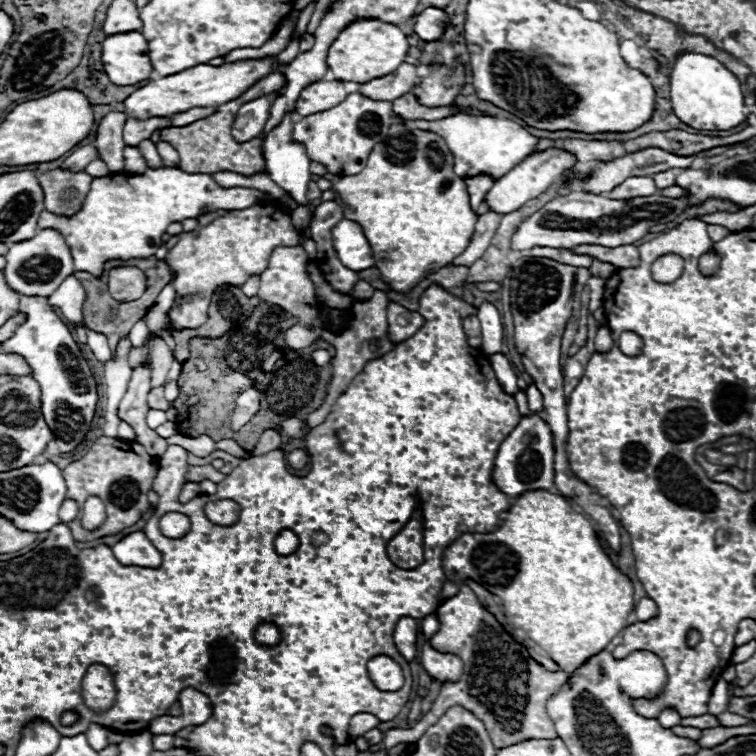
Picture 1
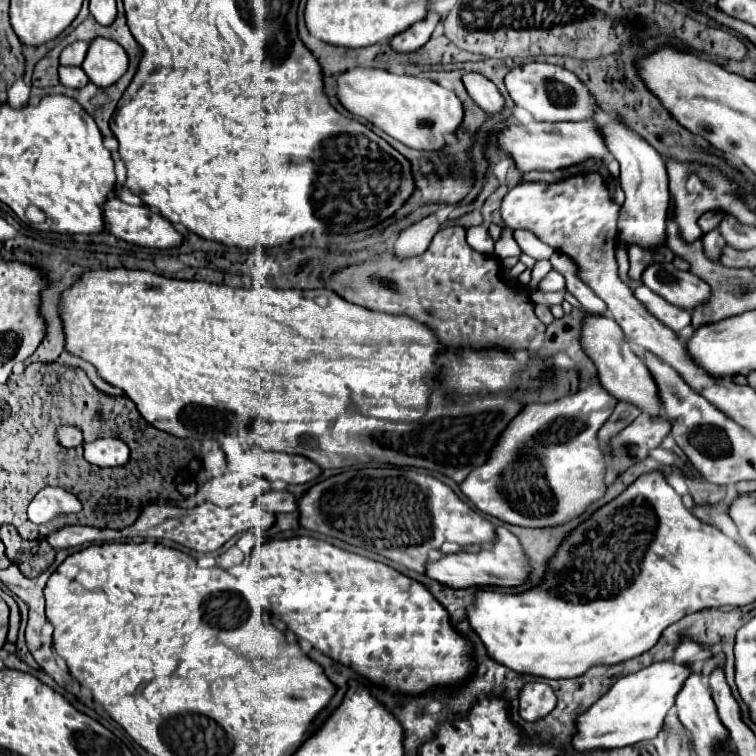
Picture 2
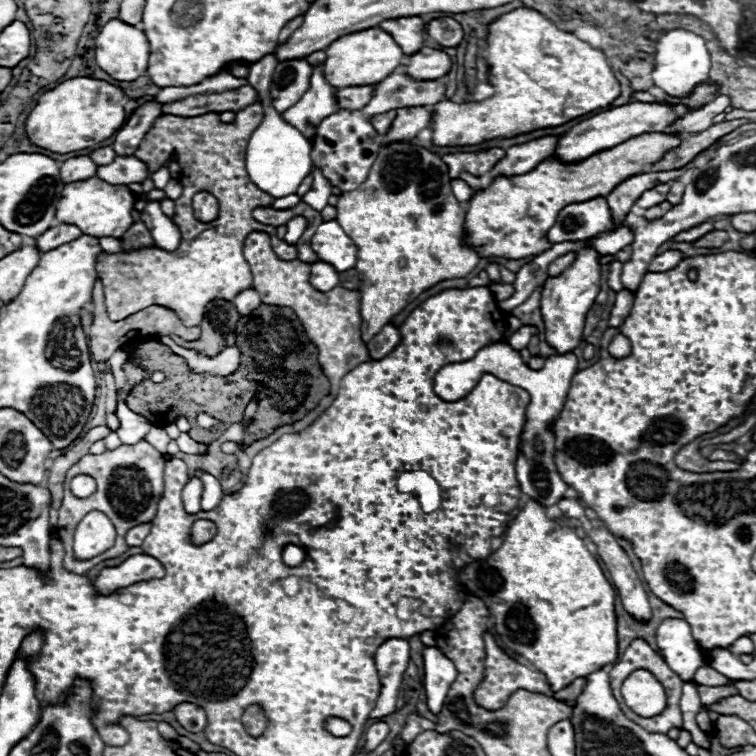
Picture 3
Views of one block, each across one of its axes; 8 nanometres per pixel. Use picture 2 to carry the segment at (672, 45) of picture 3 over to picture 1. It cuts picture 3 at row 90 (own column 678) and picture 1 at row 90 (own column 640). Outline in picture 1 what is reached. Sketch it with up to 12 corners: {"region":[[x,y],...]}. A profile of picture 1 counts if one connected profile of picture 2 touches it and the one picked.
{"region":[[678,56],[674,114],[698,130],[746,120],[738,78],[716,58]]}

